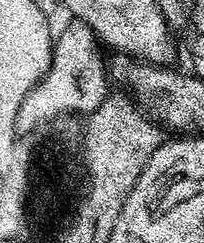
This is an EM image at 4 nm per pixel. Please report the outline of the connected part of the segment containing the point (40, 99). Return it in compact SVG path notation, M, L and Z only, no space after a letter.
M69 21L69 24L61 31L61 36L56 36L53 45L53 60L49 62L49 67L41 77L41 82L36 83L31 91L23 99L21 108L20 124L25 128L32 123L42 124L50 118L52 111L58 111L58 116L68 116L68 111L78 111L81 117L87 117L95 109L99 109L101 102L110 94L110 76L107 74L107 63L101 60L102 48L95 32L87 24L80 21Z

